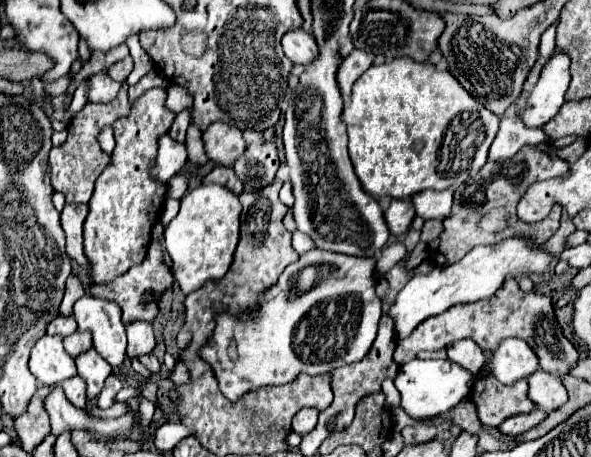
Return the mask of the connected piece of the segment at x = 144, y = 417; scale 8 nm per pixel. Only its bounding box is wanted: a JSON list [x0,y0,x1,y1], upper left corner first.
[138,398,154,426]

